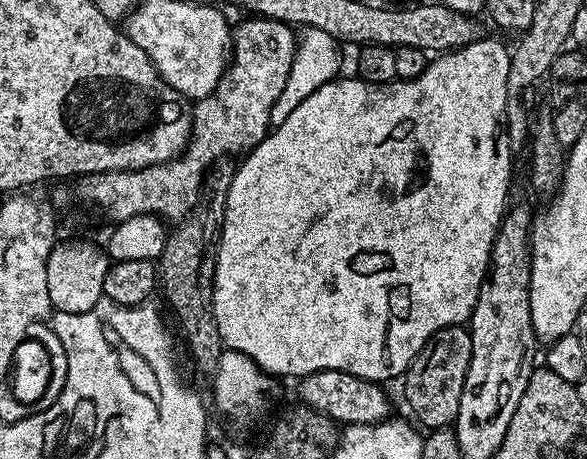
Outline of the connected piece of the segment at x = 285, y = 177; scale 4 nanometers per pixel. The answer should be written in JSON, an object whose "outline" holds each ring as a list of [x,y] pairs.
{"outline":[[[486,35],[478,42],[472,42],[462,49],[455,49],[449,52],[443,52],[435,56],[426,66],[426,70],[418,77],[408,80],[395,79],[386,82],[385,85],[373,85],[371,81],[364,81],[357,75],[345,77],[339,76],[337,79],[324,83],[324,87],[316,87],[284,123],[273,126],[267,132],[266,137],[255,149],[249,150],[245,154],[243,165],[239,164],[234,170],[232,187],[228,191],[228,203],[226,204],[226,214],[224,215],[224,227],[222,228],[222,238],[218,240],[218,258],[214,268],[214,322],[218,328],[218,334],[226,349],[234,349],[237,353],[248,355],[260,366],[260,368],[269,373],[271,378],[294,377],[301,379],[315,373],[316,371],[328,371],[329,369],[339,369],[348,371],[360,379],[387,383],[395,377],[401,378],[405,374],[407,367],[414,362],[414,356],[426,345],[426,340],[433,333],[446,329],[449,325],[462,325],[469,322],[472,311],[476,307],[476,299],[480,295],[482,281],[492,264],[490,252],[494,246],[494,240],[498,234],[498,228],[508,210],[508,200],[506,196],[510,193],[510,158],[512,152],[509,147],[509,137],[506,134],[506,92],[508,91],[508,71],[511,50],[502,46],[500,42],[493,41],[490,35]]]}

